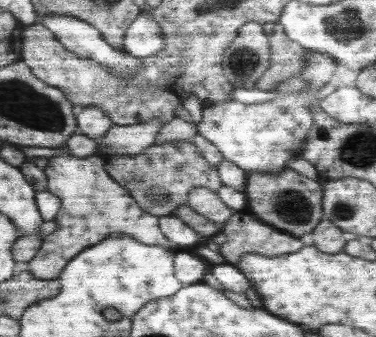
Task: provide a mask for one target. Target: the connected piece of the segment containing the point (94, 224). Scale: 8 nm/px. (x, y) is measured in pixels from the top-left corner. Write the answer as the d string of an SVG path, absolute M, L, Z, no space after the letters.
M61 153L49 158L43 169L47 175L47 190L60 198L61 206L53 219L56 229L42 237L42 246L28 263L32 275L42 279L56 279L74 257L96 245L109 235L126 233L140 243L176 248L159 228L159 218L150 215L134 201L130 191L109 175L106 159L94 155L85 158Z

